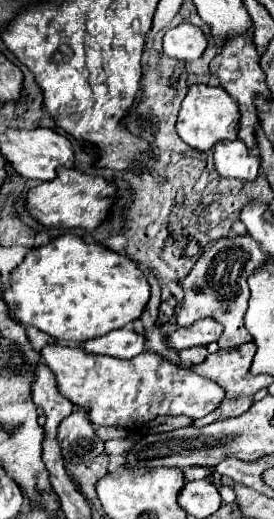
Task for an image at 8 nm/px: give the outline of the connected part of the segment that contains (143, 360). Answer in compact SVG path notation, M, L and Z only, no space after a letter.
M47 344L41 350L41 358L55 374L59 392L73 402L73 406L85 408L95 426L139 430L145 422L161 414L189 416L197 420L213 412L225 396L215 382L209 382L187 368L179 368L153 352L141 352L131 360L119 360L87 354L79 346L69 348L61 344Z

